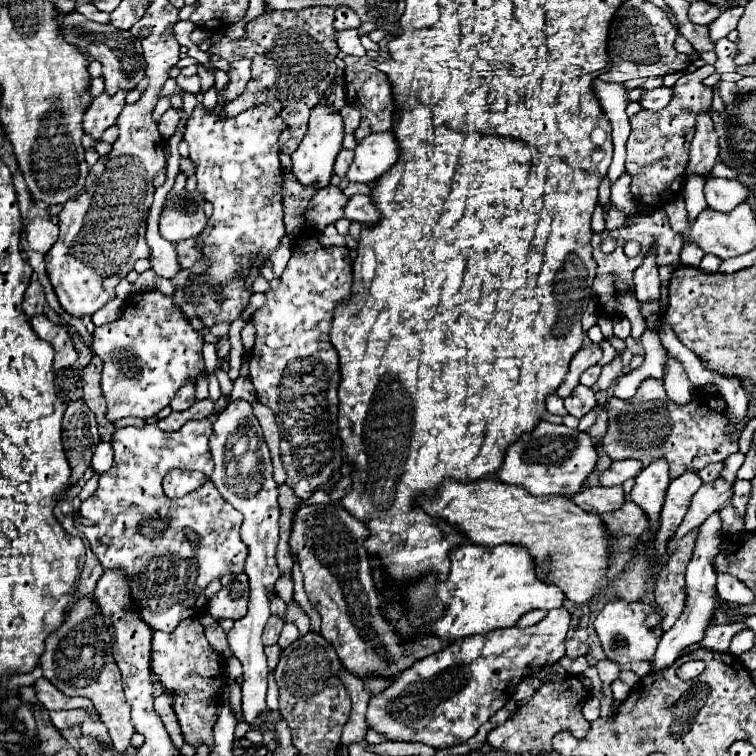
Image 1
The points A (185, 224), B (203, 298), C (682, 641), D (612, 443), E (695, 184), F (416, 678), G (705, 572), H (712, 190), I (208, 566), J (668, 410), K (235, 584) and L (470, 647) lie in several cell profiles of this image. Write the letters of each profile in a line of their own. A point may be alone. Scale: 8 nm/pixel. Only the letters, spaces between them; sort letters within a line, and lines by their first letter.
A
B
C G
D J
E
F L
H
I
K

